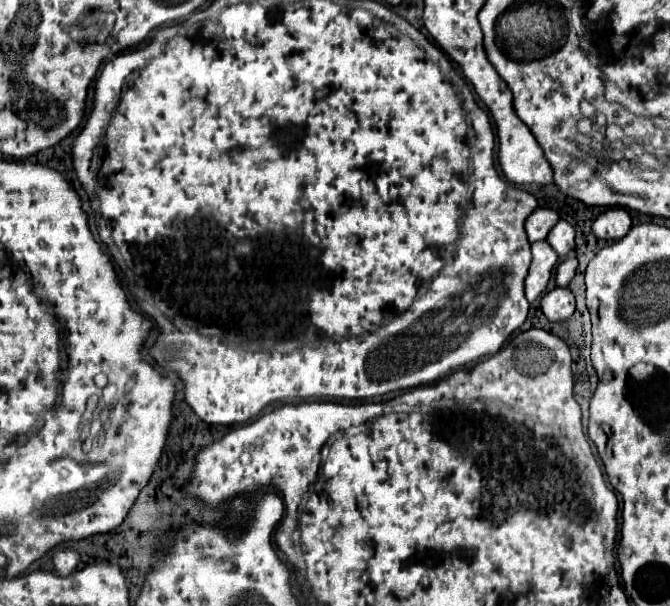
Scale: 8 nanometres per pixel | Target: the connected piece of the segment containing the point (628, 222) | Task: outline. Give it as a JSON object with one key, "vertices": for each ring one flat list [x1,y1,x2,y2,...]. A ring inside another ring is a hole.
{"vertices":[[610,208,594,220,592,232,596,234,596,238,602,238,602,240,620,240,630,230,630,226,632,226,632,218,628,210]]}

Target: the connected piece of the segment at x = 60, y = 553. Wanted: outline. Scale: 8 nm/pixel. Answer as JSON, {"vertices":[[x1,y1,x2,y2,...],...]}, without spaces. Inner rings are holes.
{"vertices":[[56,550,54,552,54,566,56,566,56,572,60,574,60,576,68,576,70,572,74,572,76,570,76,566,78,566,78,562,80,562,80,554,78,552,74,552,74,550]]}

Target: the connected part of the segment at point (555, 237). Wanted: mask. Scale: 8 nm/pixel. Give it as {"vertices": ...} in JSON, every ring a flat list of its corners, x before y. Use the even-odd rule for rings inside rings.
{"vertices":[[560,220,548,234,546,242,554,248,554,252,560,256,560,258,566,258,572,250,574,250,574,228,566,222,566,220]]}

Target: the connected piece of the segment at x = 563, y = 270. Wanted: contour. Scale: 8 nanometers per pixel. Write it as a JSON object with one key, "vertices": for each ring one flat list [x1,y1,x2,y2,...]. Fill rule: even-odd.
{"vertices":[[566,260,560,262,558,270,556,270,556,284,566,288,570,284,570,266,566,266]]}

